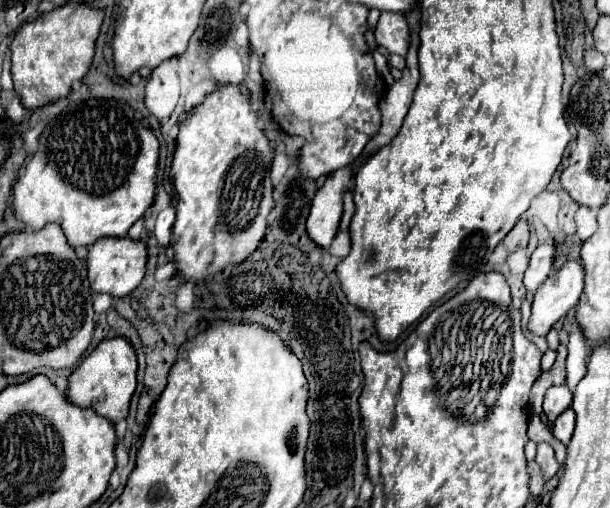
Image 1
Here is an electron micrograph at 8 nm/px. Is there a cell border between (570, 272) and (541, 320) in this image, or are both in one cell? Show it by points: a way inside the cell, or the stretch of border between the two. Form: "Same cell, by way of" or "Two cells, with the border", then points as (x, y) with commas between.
Same cell, by way of (553, 294)

